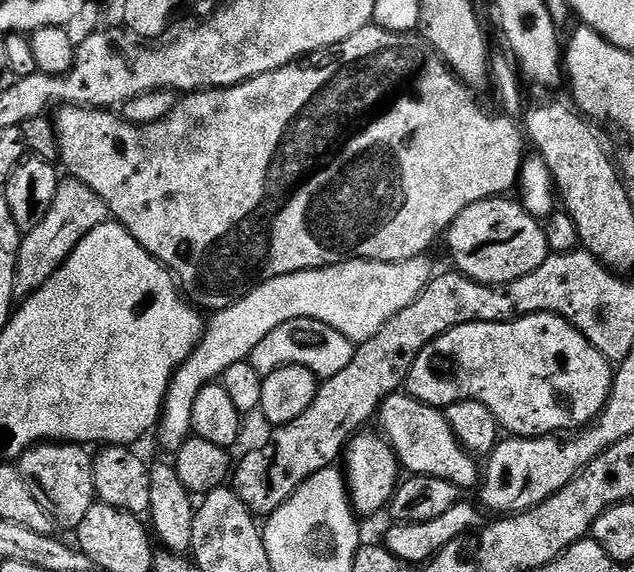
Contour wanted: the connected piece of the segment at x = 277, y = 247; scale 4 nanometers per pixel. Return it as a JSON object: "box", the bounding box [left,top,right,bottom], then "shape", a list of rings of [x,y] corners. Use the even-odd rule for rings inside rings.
{"box":[53,23,525,311],"shape":[[[372,23],[372,24],[369,24],[369,25],[366,25],[366,26],[365,26],[365,27],[364,27],[364,28],[363,28],[363,29],[362,29],[362,30],[361,30],[361,31],[357,31],[357,32],[356,32],[356,33],[354,33],[354,34],[353,34],[353,35],[349,35],[349,39],[345,39],[345,40],[344,40],[344,41],[342,41],[342,42],[341,42],[341,43],[337,43],[337,44],[336,44],[336,45],[330,45],[330,47],[328,47],[328,49],[318,49],[318,50],[317,50],[317,51],[316,51],[316,53],[309,53],[309,54],[306,54],[306,55],[304,55],[304,56],[302,56],[302,57],[300,57],[300,58],[299,58],[299,60],[298,60],[298,61],[291,61],[291,62],[289,62],[289,63],[288,63],[288,65],[283,65],[283,66],[281,66],[281,67],[280,67],[280,69],[274,69],[274,70],[273,70],[273,71],[269,71],[269,72],[268,72],[268,73],[262,73],[262,74],[261,74],[261,75],[257,75],[257,76],[256,76],[256,77],[254,77],[254,78],[253,78],[253,79],[249,79],[249,80],[248,80],[248,81],[242,81],[242,83],[240,83],[240,84],[239,84],[239,85],[231,85],[231,86],[230,86],[230,87],[228,87],[228,88],[227,88],[227,89],[207,89],[207,90],[204,90],[204,91],[200,91],[200,92],[197,92],[197,93],[190,93],[190,94],[188,94],[188,95],[187,95],[187,96],[184,96],[184,97],[183,97],[183,98],[182,98],[182,100],[180,100],[180,101],[183,101],[183,102],[181,102],[181,103],[180,103],[180,105],[175,105],[175,106],[173,106],[173,107],[172,107],[172,109],[171,109],[171,110],[169,110],[169,111],[168,111],[168,113],[167,113],[167,114],[165,114],[165,115],[164,115],[164,117],[163,117],[163,121],[155,121],[155,122],[153,122],[153,123],[152,123],[152,125],[139,125],[139,126],[135,126],[135,125],[126,125],[126,123],[125,123],[125,122],[123,122],[123,121],[122,121],[122,119],[121,119],[121,118],[119,118],[119,117],[114,117],[114,116],[115,116],[115,115],[116,115],[116,114],[115,114],[115,113],[114,113],[114,112],[111,112],[111,111],[102,111],[102,110],[91,110],[91,109],[88,109],[88,108],[86,108],[86,107],[84,107],[84,106],[81,106],[81,105],[65,105],[65,106],[62,106],[62,108],[60,108],[60,109],[59,109],[59,110],[58,110],[58,112],[56,112],[56,113],[59,113],[59,114],[57,114],[57,115],[56,115],[56,117],[53,117],[53,128],[54,128],[54,131],[55,131],[55,138],[56,138],[56,139],[57,139],[57,143],[58,143],[58,144],[59,144],[59,161],[60,161],[60,162],[61,162],[61,165],[62,165],[62,168],[63,168],[63,169],[64,169],[64,170],[66,170],[66,169],[65,169],[65,168],[67,168],[67,169],[68,169],[68,171],[67,171],[67,173],[68,173],[68,174],[70,174],[70,176],[71,176],[71,177],[72,177],[72,178],[75,178],[75,179],[76,179],[76,180],[78,180],[78,181],[79,181],[79,182],[80,182],[80,183],[82,183],[82,184],[84,184],[84,185],[85,185],[85,187],[87,187],[87,188],[91,188],[91,189],[92,189],[92,190],[93,190],[93,192],[95,192],[95,193],[96,193],[96,194],[97,194],[97,196],[99,196],[99,197],[100,197],[100,198],[101,198],[101,200],[103,200],[103,201],[104,201],[104,202],[105,202],[105,203],[106,203],[106,204],[107,204],[107,209],[108,209],[108,211],[109,211],[109,213],[110,213],[110,216],[111,216],[111,217],[112,217],[112,218],[114,218],[114,220],[115,220],[115,221],[116,221],[116,222],[118,222],[118,224],[119,224],[119,225],[120,225],[120,226],[122,226],[122,228],[123,228],[123,229],[124,229],[124,230],[126,230],[126,232],[129,232],[129,233],[131,233],[131,234],[132,234],[132,235],[133,235],[133,239],[137,239],[137,243],[141,243],[141,247],[145,247],[145,251],[149,251],[149,255],[153,255],[153,256],[154,256],[154,257],[156,257],[156,259],[158,259],[158,261],[160,261],[160,263],[161,263],[161,264],[163,264],[163,265],[164,265],[164,267],[165,267],[165,268],[167,268],[167,269],[168,269],[168,270],[169,270],[169,272],[171,272],[171,275],[172,275],[172,277],[174,277],[174,279],[175,279],[175,283],[176,283],[176,286],[178,286],[178,288],[179,288],[179,289],[180,289],[180,290],[181,290],[181,293],[182,293],[182,296],[183,296],[183,297],[184,297],[184,298],[186,298],[186,300],[187,300],[187,301],[188,301],[188,302],[190,302],[190,304],[192,304],[192,305],[194,305],[194,306],[196,306],[196,307],[198,307],[198,308],[199,308],[199,309],[200,309],[200,310],[203,310],[203,311],[208,311],[208,310],[207,310],[207,309],[211,309],[211,310],[210,310],[210,311],[218,311],[218,310],[220,310],[220,309],[228,309],[228,308],[229,308],[229,307],[233,307],[233,306],[234,306],[234,305],[235,305],[235,304],[236,304],[236,303],[238,303],[238,302],[239,302],[239,301],[240,301],[240,300],[241,300],[241,299],[242,299],[242,298],[243,298],[243,296],[244,296],[244,295],[246,295],[246,294],[247,294],[247,292],[248,292],[248,291],[250,291],[250,289],[255,289],[255,288],[257,288],[257,287],[258,287],[258,285],[260,285],[260,284],[261,284],[261,283],[265,283],[265,282],[266,282],[266,281],[268,281],[268,280],[269,280],[269,279],[273,279],[273,278],[274,278],[274,277],[280,277],[280,276],[281,276],[281,275],[289,275],[289,274],[290,274],[290,273],[296,273],[296,272],[297,272],[297,271],[305,271],[305,270],[306,270],[306,269],[324,269],[324,268],[325,268],[325,267],[329,267],[329,266],[330,266],[330,265],[336,265],[336,264],[337,264],[337,263],[341,263],[341,262],[342,262],[342,261],[408,261],[408,260],[409,260],[409,259],[413,259],[413,258],[414,258],[414,257],[422,257],[422,256],[424,256],[424,254],[426,254],[426,253],[427,253],[427,252],[428,252],[428,251],[427,251],[427,250],[426,250],[426,249],[427,249],[427,248],[429,248],[429,247],[430,247],[430,245],[431,245],[431,244],[433,244],[433,243],[434,243],[434,241],[435,241],[435,240],[437,240],[437,239],[438,239],[438,237],[439,237],[439,240],[440,240],[440,238],[442,238],[442,237],[443,237],[443,236],[444,236],[444,234],[446,234],[446,232],[447,232],[447,230],[448,230],[448,229],[450,229],[450,227],[451,227],[451,224],[452,224],[452,223],[453,223],[453,219],[457,219],[457,215],[461,215],[461,211],[465,211],[465,207],[469,207],[469,206],[470,206],[470,205],[472,205],[472,204],[473,204],[473,203],[477,203],[477,202],[478,202],[478,201],[484,201],[484,200],[485,200],[485,199],[489,199],[489,198],[490,198],[490,197],[502,197],[502,196],[504,196],[504,195],[507,195],[507,194],[510,194],[510,192],[509,192],[509,191],[510,191],[510,189],[511,189],[511,188],[512,188],[512,189],[513,189],[513,190],[514,190],[514,189],[515,189],[515,188],[516,188],[516,186],[518,186],[518,184],[519,184],[519,173],[520,173],[520,172],[521,172],[521,171],[522,171],[522,165],[523,165],[523,160],[524,160],[524,158],[525,158],[525,151],[523,151],[523,143],[524,143],[524,145],[525,145],[525,137],[524,137],[524,134],[523,134],[523,133],[522,133],[522,132],[521,132],[521,129],[520,129],[520,126],[519,126],[519,125],[518,125],[518,124],[517,124],[517,126],[515,126],[515,124],[516,124],[516,122],[515,122],[515,121],[514,121],[514,120],[512,120],[512,118],[510,118],[510,117],[508,117],[508,116],[506,116],[506,115],[500,115],[500,114],[499,114],[499,113],[498,113],[498,112],[495,112],[495,113],[496,113],[496,114],[495,114],[495,113],[490,113],[490,111],[489,111],[489,110],[487,110],[487,109],[486,109],[486,107],[485,107],[485,106],[483,106],[483,105],[478,105],[478,103],[477,103],[477,102],[475,102],[475,97],[474,97],[474,95],[473,95],[473,94],[471,94],[471,93],[474,93],[474,92],[472,92],[472,90],[471,90],[471,89],[470,89],[470,88],[468,88],[468,86],[466,86],[466,85],[464,85],[464,84],[463,84],[463,82],[462,82],[462,81],[460,81],[460,80],[459,80],[459,76],[457,76],[457,74],[456,74],[456,73],[455,73],[455,71],[454,71],[454,69],[450,69],[450,68],[449,68],[449,67],[448,67],[448,65],[446,65],[446,63],[445,63],[445,62],[443,62],[443,58],[442,58],[442,57],[440,57],[440,56],[439,56],[439,54],[438,54],[438,53],[436,53],[436,52],[435,52],[435,50],[434,50],[434,49],[432,49],[432,48],[431,48],[431,46],[430,46],[430,45],[428,45],[428,44],[427,44],[427,42],[426,42],[426,41],[424,41],[424,40],[422,40],[422,39],[420,39],[420,38],[419,38],[419,37],[418,37],[418,36],[415,36],[415,35],[404,35],[404,34],[402,34],[402,33],[390,33],[390,32],[389,32],[389,31],[385,31],[385,30],[384,30],[384,29],[381,29],[381,28],[379,28],[379,26],[378,26],[378,25],[376,25],[376,24],[374,24],[374,23]]]}

